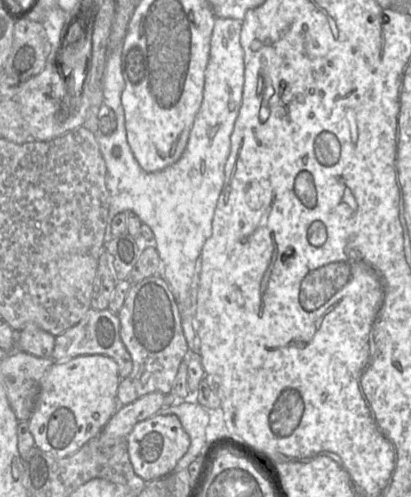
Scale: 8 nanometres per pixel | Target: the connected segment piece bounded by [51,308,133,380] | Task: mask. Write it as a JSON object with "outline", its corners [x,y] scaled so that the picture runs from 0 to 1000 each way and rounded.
{"outline":[[[219,620],[185,654],[134,678],[124,714],[131,728],[170,724],[200,714],[258,714],[273,720],[287,736],[292,765],[319,751],[324,730],[292,678],[292,644],[285,632],[273,630],[263,620],[253,624]]]}

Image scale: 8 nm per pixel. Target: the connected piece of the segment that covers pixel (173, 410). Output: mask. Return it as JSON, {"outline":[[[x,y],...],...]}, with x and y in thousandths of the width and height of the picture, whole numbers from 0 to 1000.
{"outline":[[[445,809],[414,819],[394,819],[377,835],[428,835],[450,869],[462,879],[462,897],[436,926],[418,952],[455,944],[474,926],[499,889],[499,865],[509,853],[509,835],[482,811]]]}

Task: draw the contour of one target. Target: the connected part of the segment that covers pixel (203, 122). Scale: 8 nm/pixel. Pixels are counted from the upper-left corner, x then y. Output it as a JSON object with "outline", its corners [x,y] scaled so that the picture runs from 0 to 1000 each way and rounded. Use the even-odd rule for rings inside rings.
{"outline":[[[526,34],[523,38],[521,56],[516,62],[516,72],[513,72],[513,85],[511,85],[509,123],[506,123],[501,143],[499,143],[494,201],[477,229],[477,235],[472,239],[472,247],[462,264],[455,294],[443,314],[431,326],[426,326],[423,330],[384,346],[355,346],[341,336],[341,332],[336,330],[333,322],[328,320],[319,304],[319,298],[309,284],[309,270],[307,270],[307,258],[304,258],[304,227],[302,227],[302,217],[294,205],[294,189],[304,173],[302,155],[294,141],[294,113],[297,113],[299,85],[290,87],[287,91],[273,97],[273,103],[260,119],[260,127],[258,127],[258,135],[253,143],[253,155],[251,155],[251,209],[255,209],[258,213],[263,213],[277,223],[282,231],[282,239],[285,239],[282,262],[273,266],[270,270],[248,270],[243,264],[236,264],[229,268],[234,282],[238,286],[238,292],[243,294],[243,304],[248,308],[248,316],[258,332],[258,378],[263,382],[260,451],[265,449],[268,463],[270,463],[270,449],[282,431],[292,427],[324,427],[336,433],[345,449],[358,451],[367,459],[375,471],[377,487],[380,487],[380,503],[394,525],[394,547],[397,547],[399,561],[409,569],[416,581],[416,588],[423,596],[423,602],[436,618],[443,662],[445,662],[445,670],[448,670],[457,700],[465,708],[474,708],[482,712],[487,712],[484,678],[470,658],[470,638],[474,640],[477,594],[479,594],[479,579],[484,571],[489,505],[491,505],[499,485],[511,477],[516,469],[516,443],[518,443],[518,435],[521,435],[533,392],[545,372],[547,330],[550,330],[550,324],[562,300],[562,270],[567,266],[569,249],[582,229],[582,221],[586,217],[589,199],[591,199],[591,175],[594,175],[594,163],[596,163],[596,131],[594,131],[594,103],[584,87],[586,60],[589,60],[589,42],[584,40],[567,38],[567,36],[540,36],[540,34]]]}

